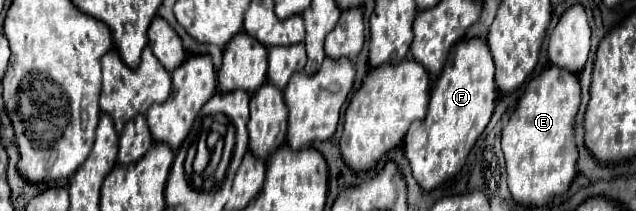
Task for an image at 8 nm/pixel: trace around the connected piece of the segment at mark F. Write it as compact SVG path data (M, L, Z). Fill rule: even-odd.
M481 38L461 40L453 46L447 64L431 90L431 102L427 118L413 122L405 136L405 156L411 164L413 178L417 184L431 192L441 182L459 174L465 166L467 156L479 136L483 134L487 122L493 116L497 100L495 86L495 64L489 52L489 46Z

